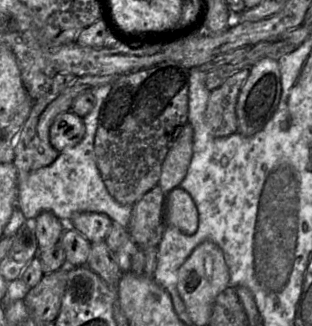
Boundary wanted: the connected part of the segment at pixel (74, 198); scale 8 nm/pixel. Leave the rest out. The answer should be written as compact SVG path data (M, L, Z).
M106 84L92 90L96 102L93 109L83 118L85 134L78 144L60 152L52 164L18 175L18 207L27 220L33 220L40 213L49 211L68 225L76 212L96 212L106 214L124 228L128 227L133 205L122 205L109 194L98 170L94 152L100 110L111 86Z

